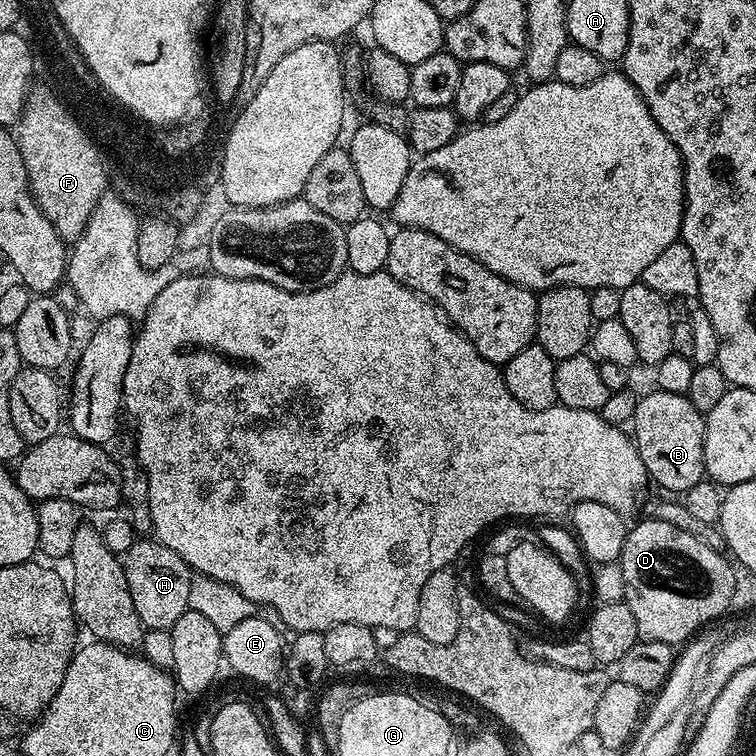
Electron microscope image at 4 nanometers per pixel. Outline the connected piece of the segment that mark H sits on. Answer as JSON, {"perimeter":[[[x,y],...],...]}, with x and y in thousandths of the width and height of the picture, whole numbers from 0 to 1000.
{"perimeter":[[[205,712],[181,713],[172,728],[163,731],[161,742],[167,770],[171,771],[172,791],[176,792],[177,807],[181,808],[189,829],[228,832],[230,823],[235,823],[235,817],[250,808],[251,775],[257,758],[247,743]]]}

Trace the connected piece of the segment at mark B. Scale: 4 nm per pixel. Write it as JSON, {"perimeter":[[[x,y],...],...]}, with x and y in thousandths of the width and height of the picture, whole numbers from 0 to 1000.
{"perimeter":[[[862,516],[858,524],[848,522],[843,528],[841,546],[836,549],[833,566],[864,642],[874,640],[884,651],[903,653],[913,648],[913,643],[933,634],[933,560],[933,552],[910,530],[909,522]]]}

